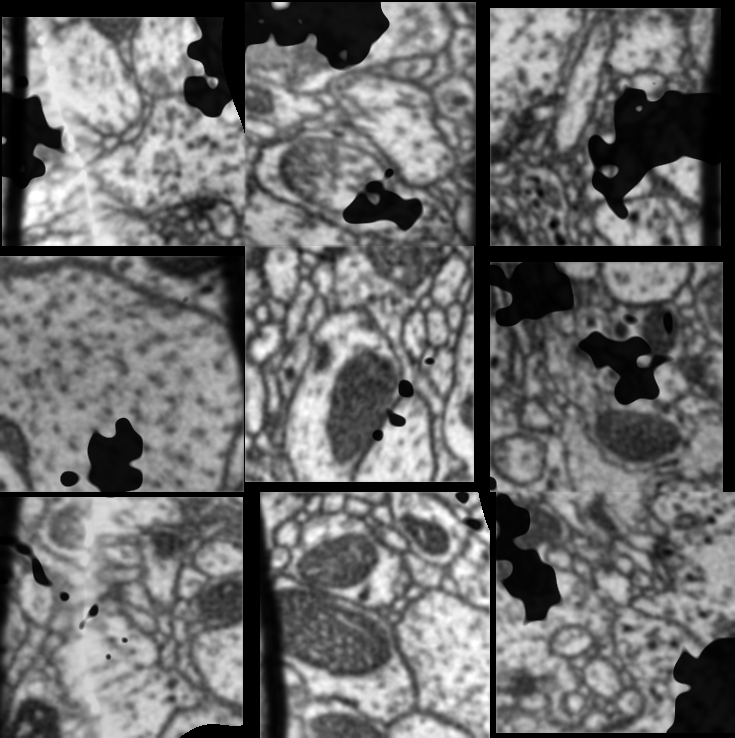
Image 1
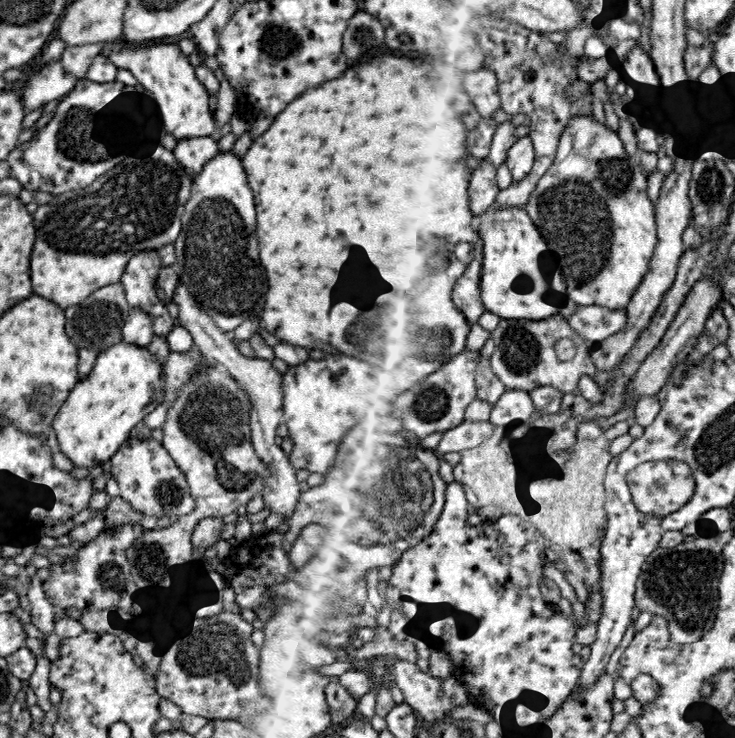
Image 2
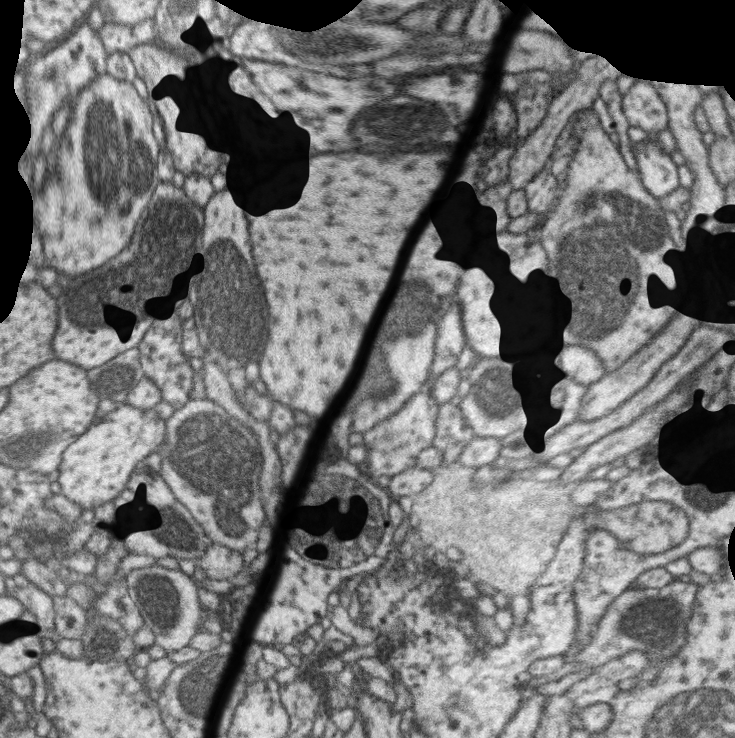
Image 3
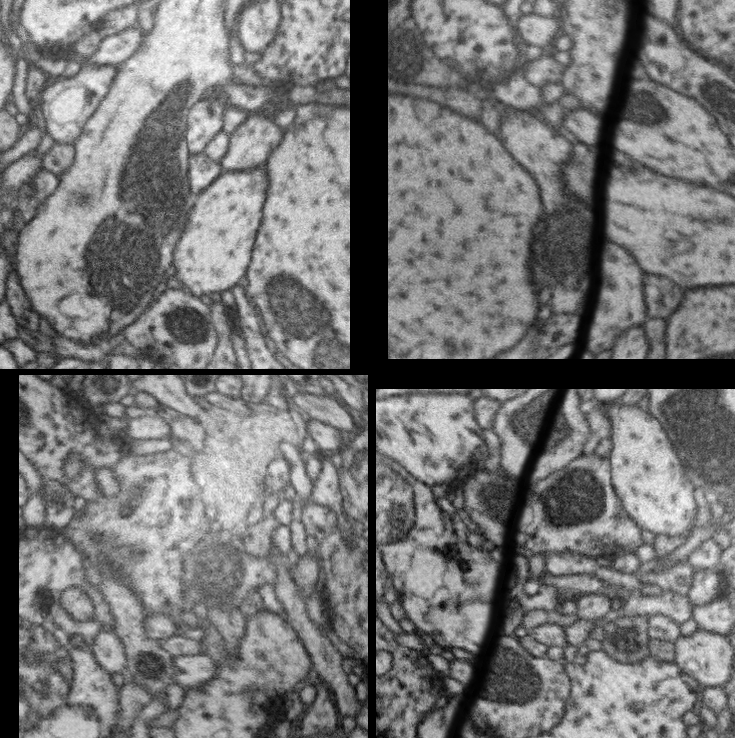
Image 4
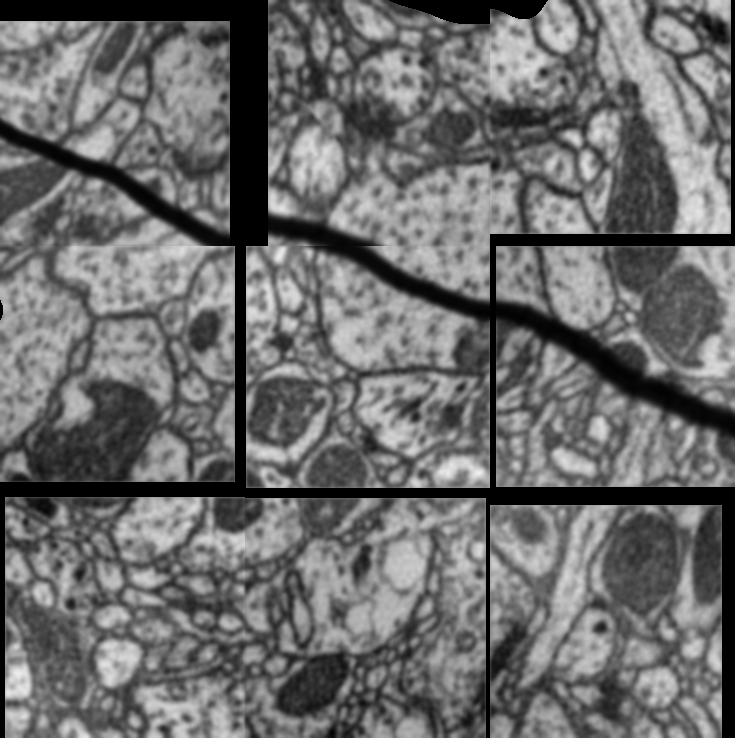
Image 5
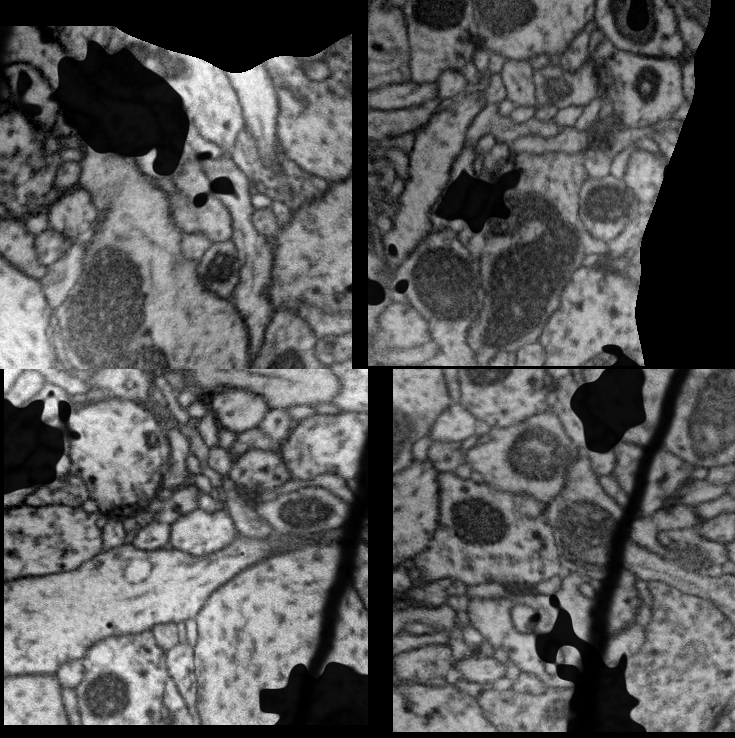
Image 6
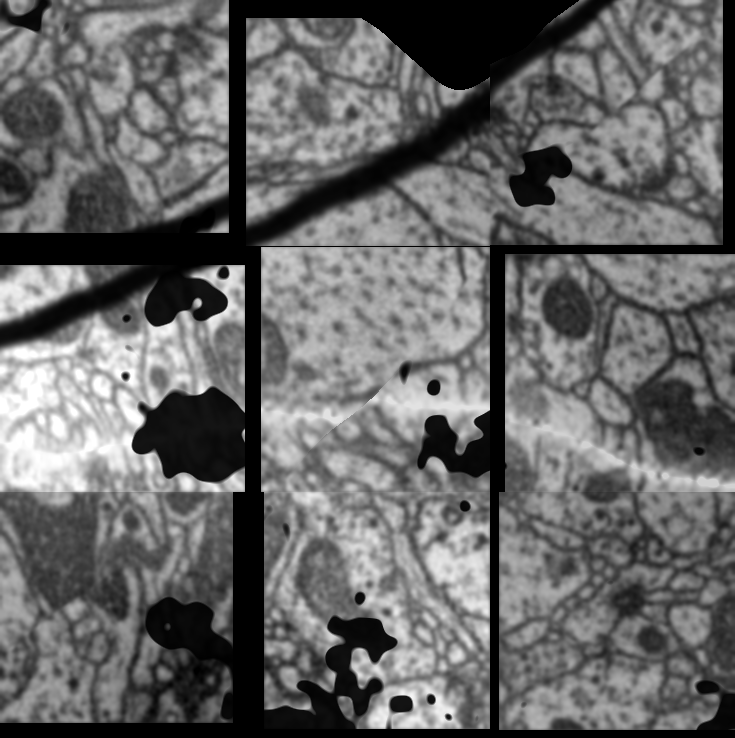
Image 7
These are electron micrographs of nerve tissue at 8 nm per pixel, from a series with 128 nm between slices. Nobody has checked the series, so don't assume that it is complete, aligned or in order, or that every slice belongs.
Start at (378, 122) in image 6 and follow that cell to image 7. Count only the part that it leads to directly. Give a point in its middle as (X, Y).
(239, 486)

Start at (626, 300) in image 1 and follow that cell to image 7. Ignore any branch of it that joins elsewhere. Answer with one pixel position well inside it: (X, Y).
(664, 259)

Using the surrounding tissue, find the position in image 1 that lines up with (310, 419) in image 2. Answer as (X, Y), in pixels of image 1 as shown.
(418, 129)

